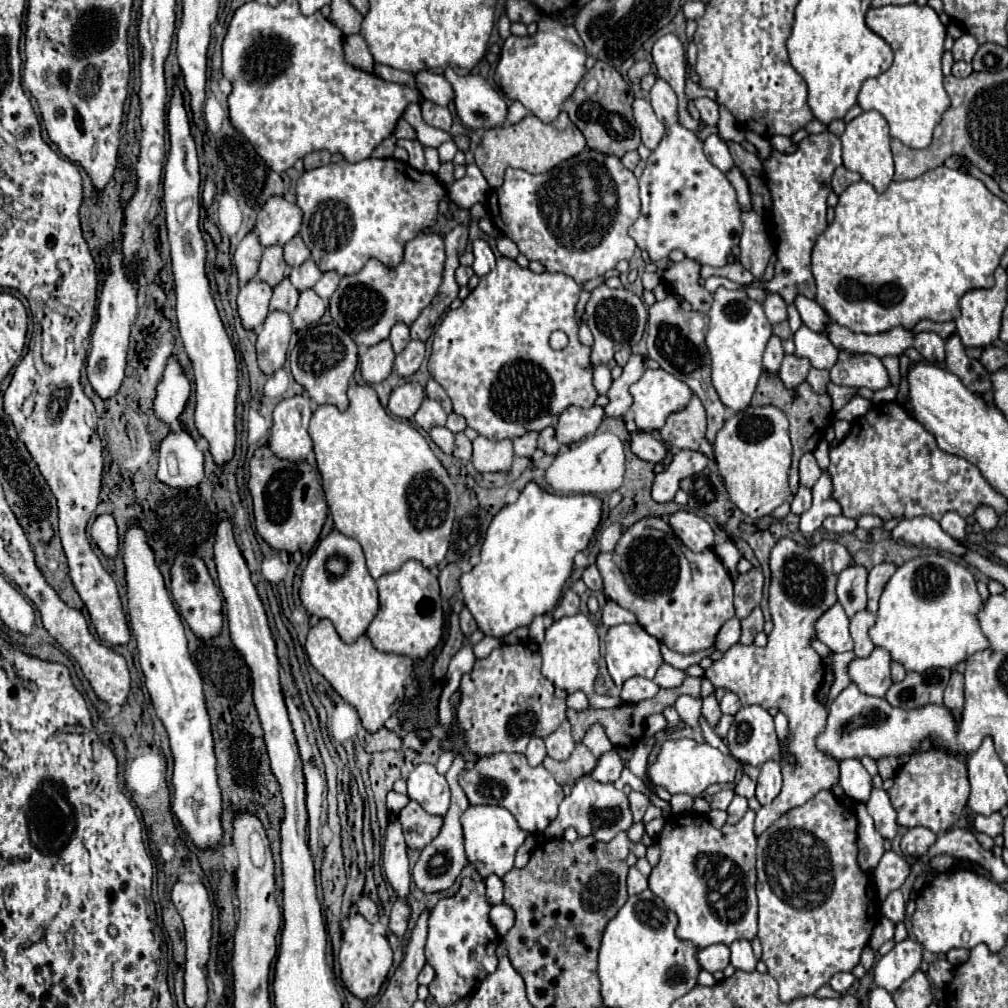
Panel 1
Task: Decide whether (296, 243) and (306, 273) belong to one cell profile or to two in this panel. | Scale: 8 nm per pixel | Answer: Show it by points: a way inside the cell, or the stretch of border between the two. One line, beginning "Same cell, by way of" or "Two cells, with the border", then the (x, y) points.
Two cells, with the border (289, 268), (293, 266), (300, 266), (301, 264), (305, 263), (305, 260), (311, 258)

